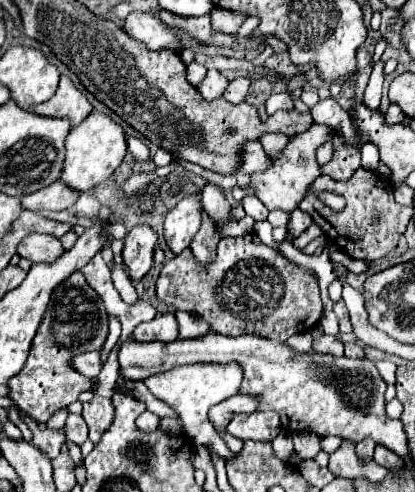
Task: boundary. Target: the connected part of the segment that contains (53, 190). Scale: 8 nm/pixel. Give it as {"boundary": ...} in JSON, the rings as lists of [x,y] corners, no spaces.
{"boundary":[[[56,180],[52,186],[46,186],[38,192],[24,196],[22,202],[26,210],[40,212],[40,210],[66,210],[74,206],[78,198],[80,198],[78,190],[72,190],[70,186],[64,186],[64,182]]]}

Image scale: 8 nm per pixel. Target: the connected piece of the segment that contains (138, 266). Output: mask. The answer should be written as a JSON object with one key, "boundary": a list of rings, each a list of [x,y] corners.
{"boundary":[[[146,224],[134,226],[128,232],[128,236],[124,238],[122,258],[124,258],[128,276],[132,278],[132,282],[138,282],[140,278],[144,278],[148,274],[148,270],[152,266],[156,244],[158,244],[158,234]]]}

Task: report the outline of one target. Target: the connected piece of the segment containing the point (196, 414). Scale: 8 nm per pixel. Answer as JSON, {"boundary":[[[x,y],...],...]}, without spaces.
{"boundary":[[[194,362],[194,364],[182,364],[182,366],[176,366],[174,370],[168,370],[164,374],[156,374],[156,376],[150,376],[146,380],[142,380],[148,390],[168,402],[180,416],[182,424],[184,424],[184,432],[188,434],[188,438],[194,442],[194,444],[210,444],[214,452],[218,452],[222,458],[230,458],[234,456],[226,444],[222,442],[220,434],[214,432],[210,420],[208,420],[208,408],[238,394],[240,390],[240,384],[244,380],[244,374],[242,374],[242,368],[236,364],[236,362],[228,362],[228,364],[206,364],[206,362]]]}

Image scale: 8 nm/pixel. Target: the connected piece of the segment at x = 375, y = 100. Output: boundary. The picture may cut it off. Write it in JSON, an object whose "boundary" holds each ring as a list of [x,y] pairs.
{"boundary":[[[378,60],[378,62],[374,64],[374,70],[372,70],[372,76],[370,76],[368,88],[366,88],[364,98],[362,98],[362,102],[364,102],[368,108],[372,108],[372,110],[380,106],[382,82],[384,82],[384,62],[382,62],[382,60]]]}

